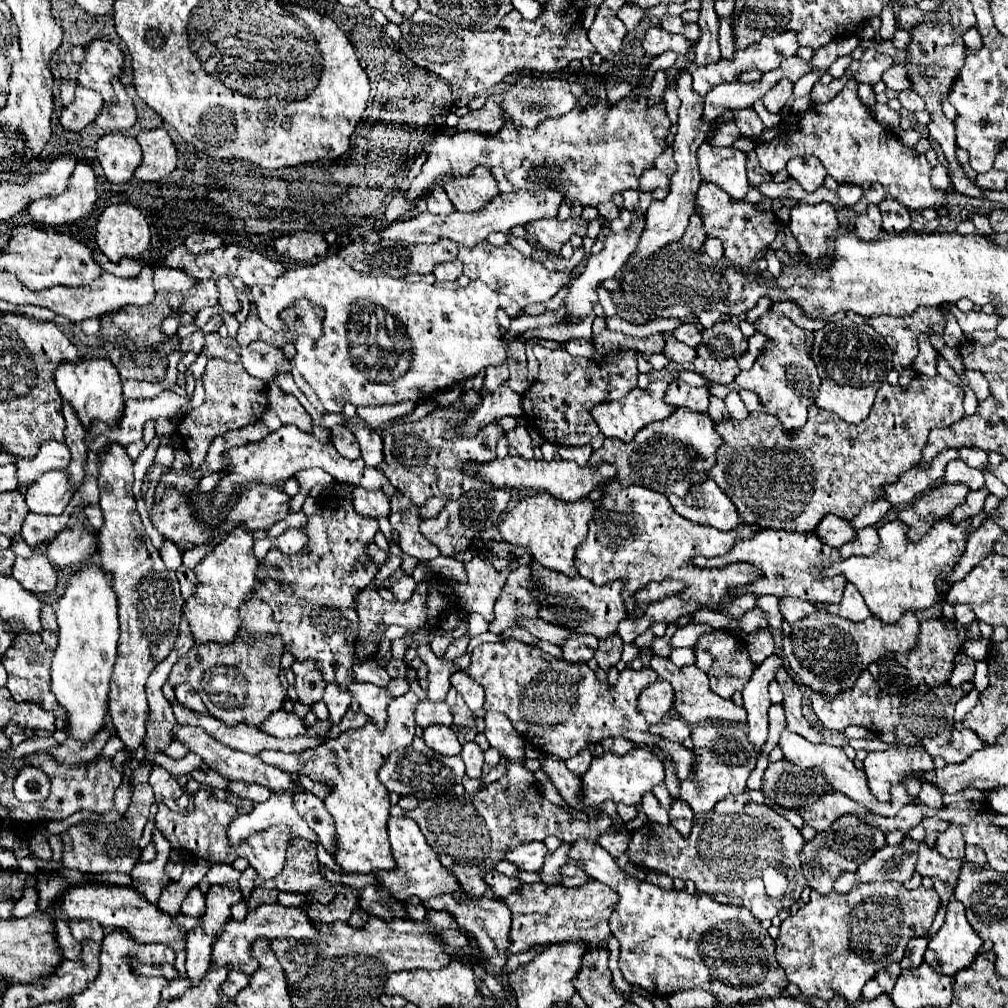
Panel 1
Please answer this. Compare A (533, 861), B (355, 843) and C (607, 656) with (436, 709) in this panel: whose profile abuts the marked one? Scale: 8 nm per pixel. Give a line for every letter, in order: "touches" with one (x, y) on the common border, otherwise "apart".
A: apart
B: touches (414, 713)
C: apart

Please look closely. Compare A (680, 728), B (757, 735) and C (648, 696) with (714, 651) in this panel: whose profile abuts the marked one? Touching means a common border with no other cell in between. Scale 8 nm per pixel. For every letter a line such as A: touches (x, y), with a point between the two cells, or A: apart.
A: apart
B: touches (749, 679)
C: apart

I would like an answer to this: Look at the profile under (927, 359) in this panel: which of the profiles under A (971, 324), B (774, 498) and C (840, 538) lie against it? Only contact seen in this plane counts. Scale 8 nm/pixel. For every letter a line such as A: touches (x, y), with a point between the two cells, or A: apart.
A: apart
B: touches (926, 375)
C: apart

